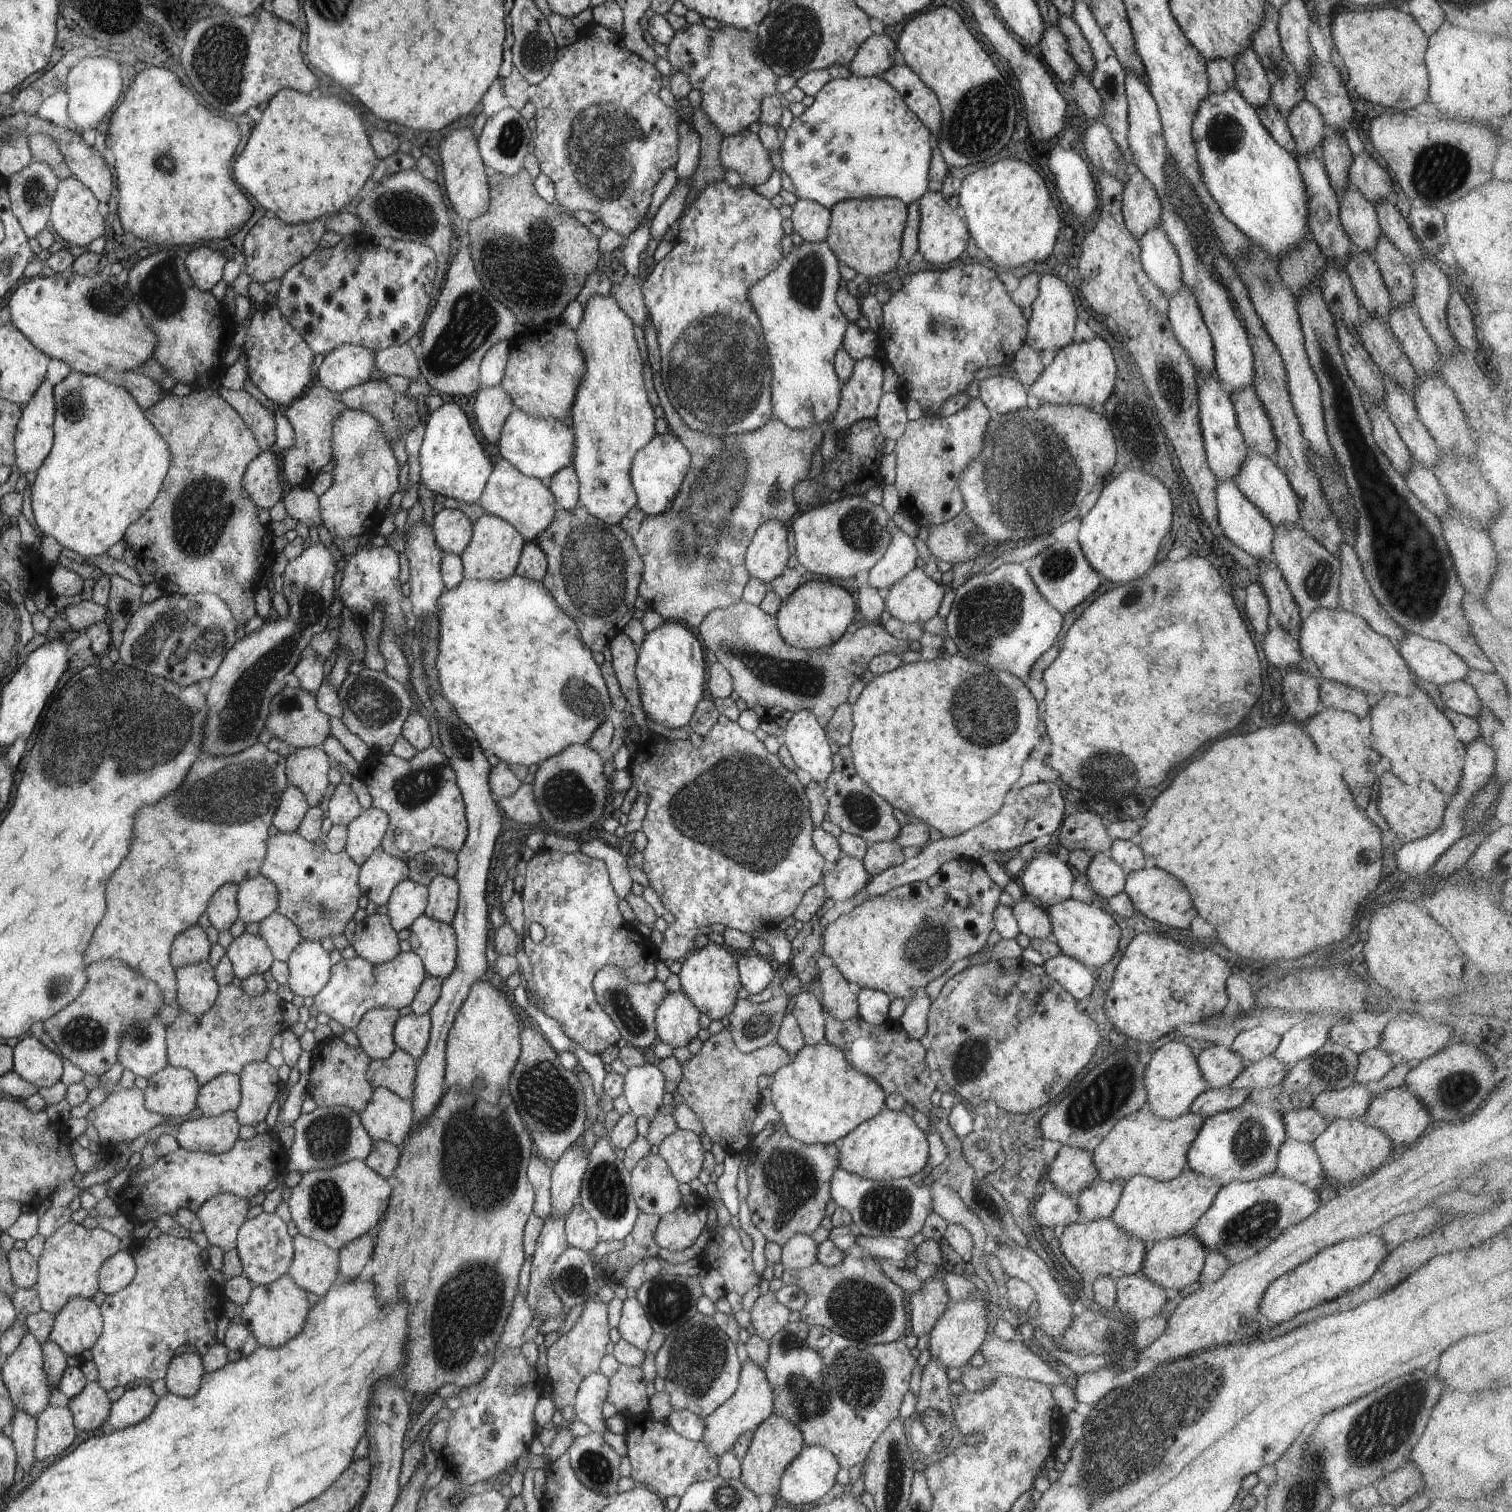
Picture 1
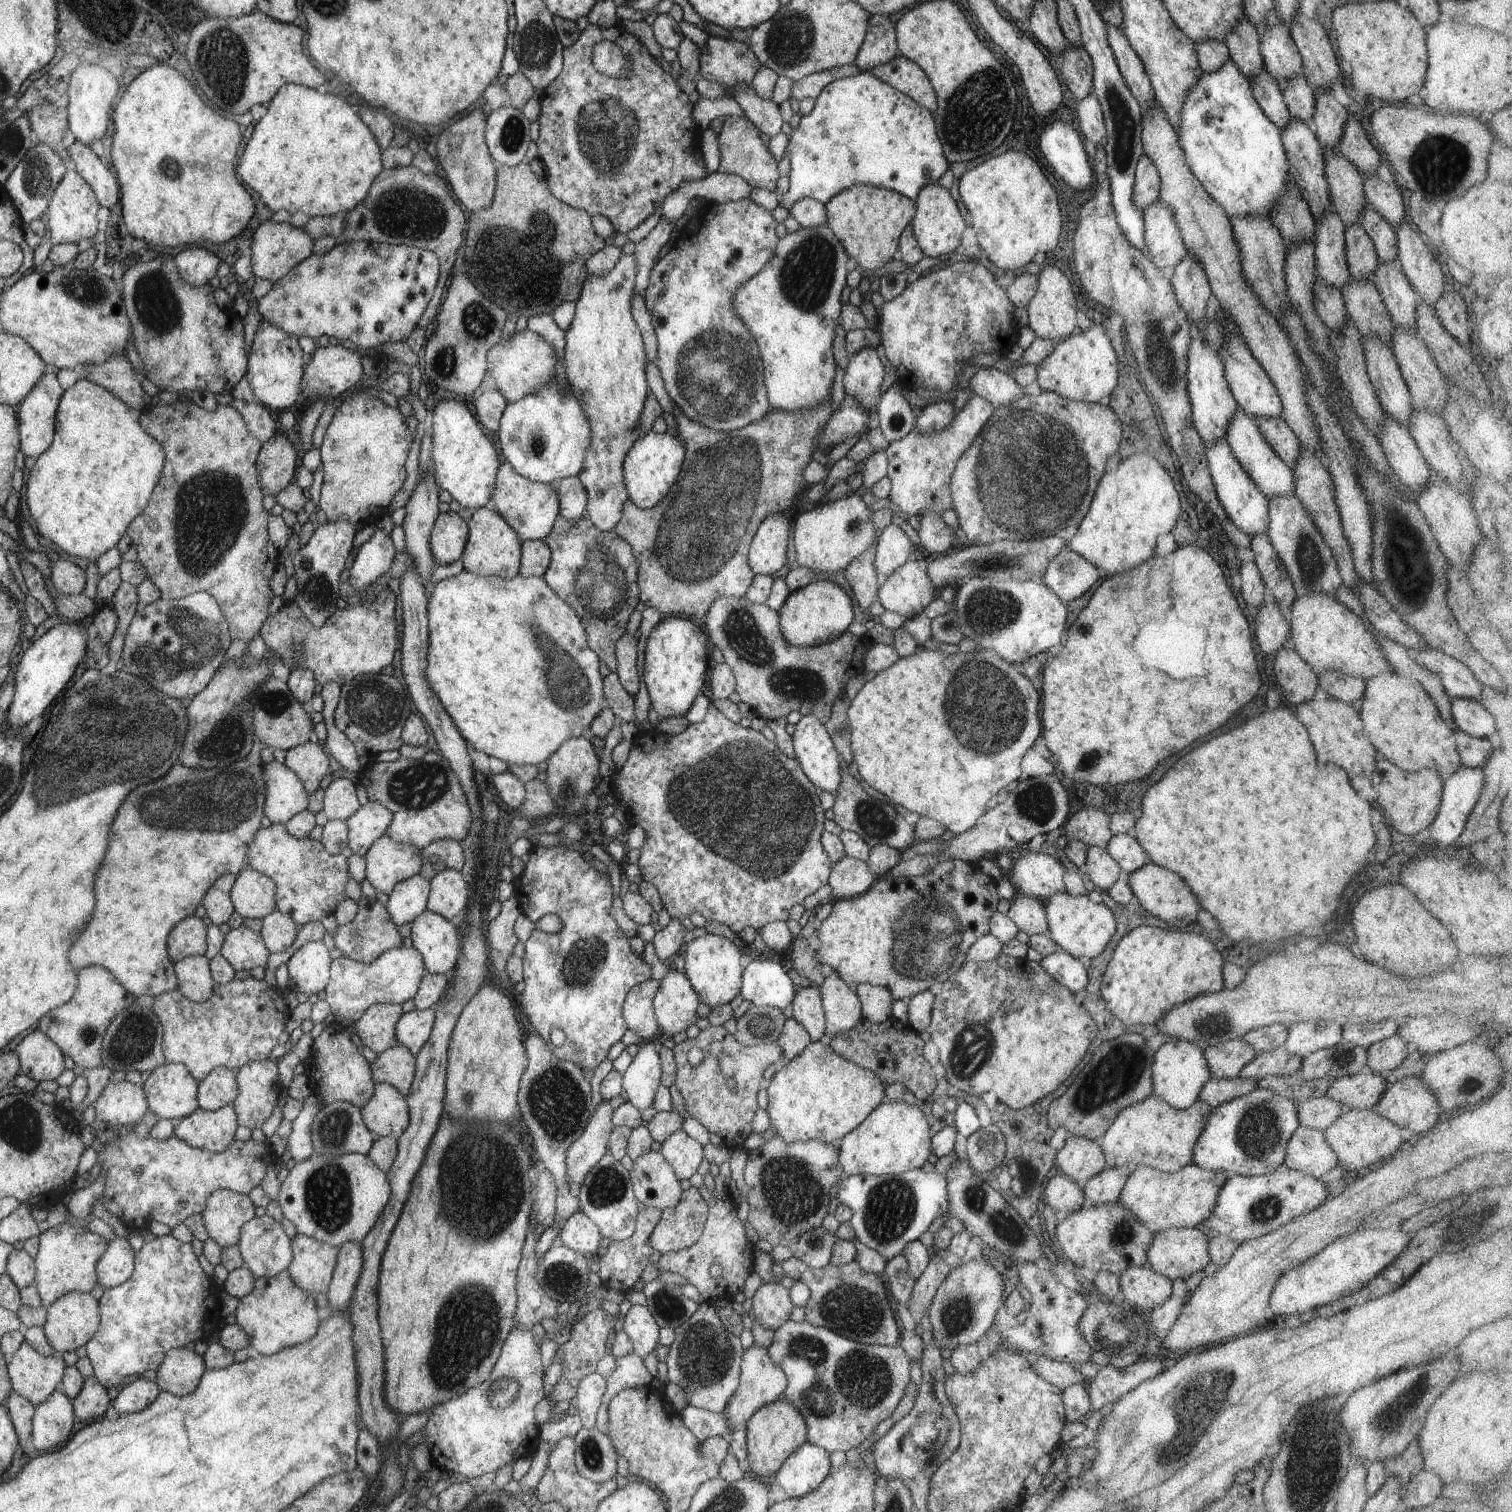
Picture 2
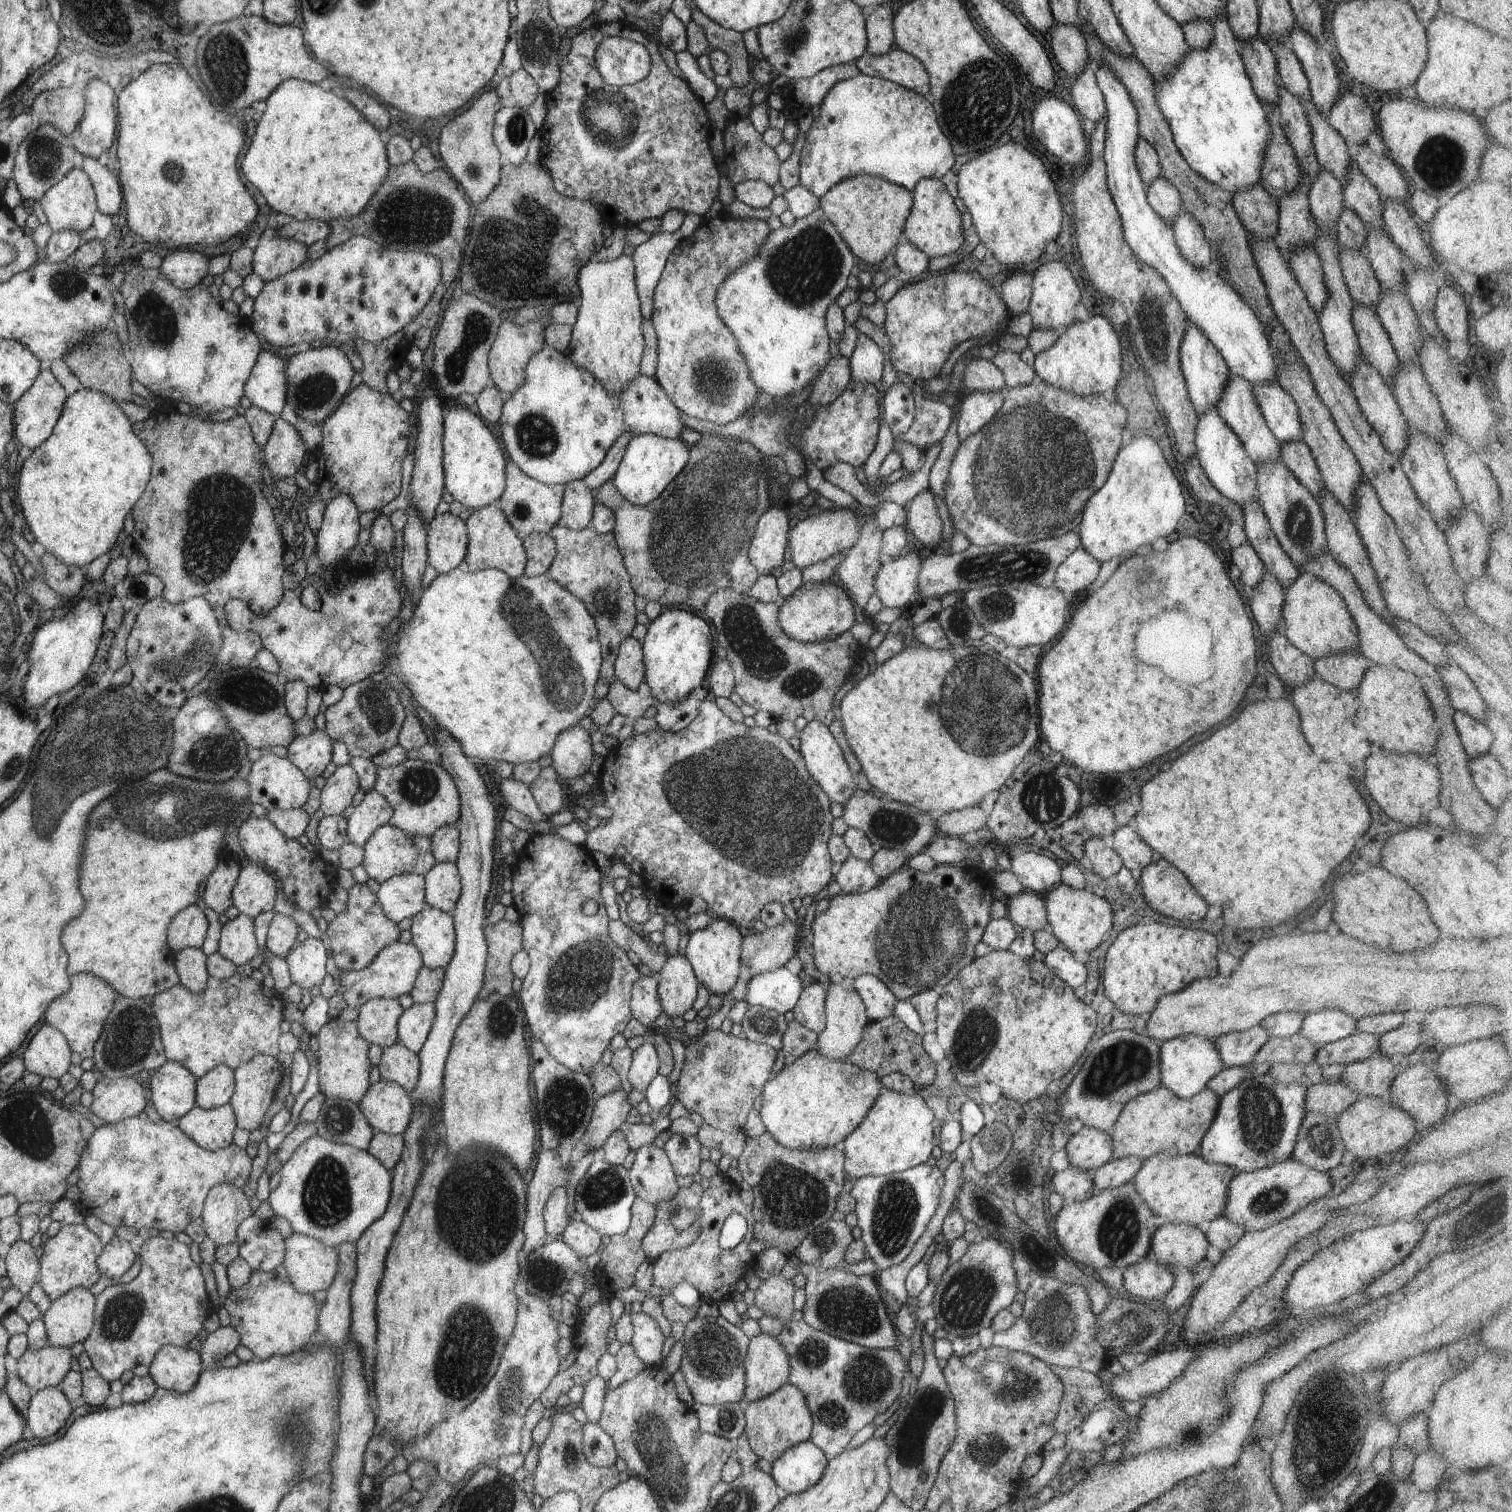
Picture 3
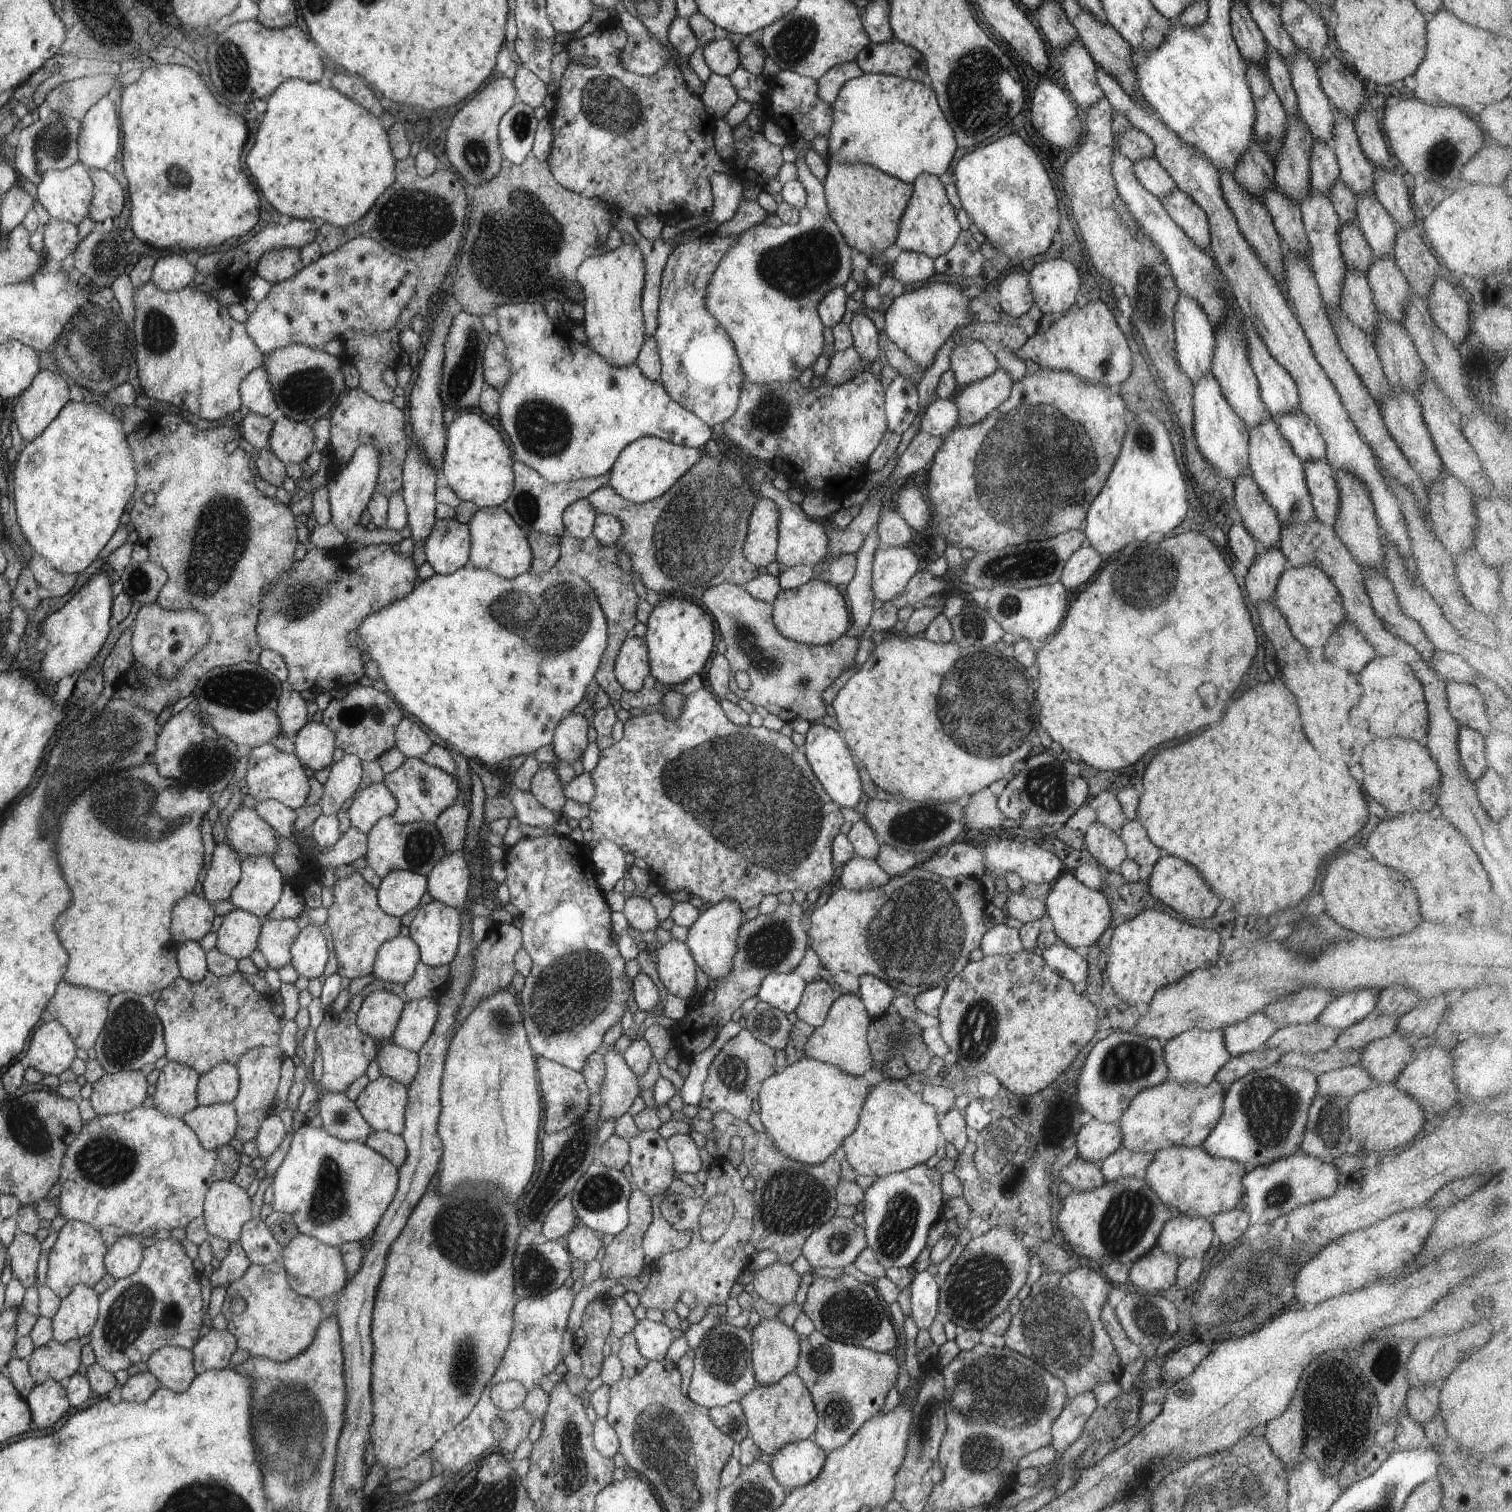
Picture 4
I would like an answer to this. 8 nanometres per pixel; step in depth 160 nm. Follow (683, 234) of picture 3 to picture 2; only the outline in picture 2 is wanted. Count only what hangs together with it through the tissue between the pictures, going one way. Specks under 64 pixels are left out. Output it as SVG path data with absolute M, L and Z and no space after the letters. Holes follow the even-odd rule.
M660 217L658 224L635 246L635 255L638 260L638 272L636 278L636 292L638 294L645 293L649 286L650 275L653 268L660 259L660 250L665 248L665 244L669 241L670 232L674 228L666 217Z

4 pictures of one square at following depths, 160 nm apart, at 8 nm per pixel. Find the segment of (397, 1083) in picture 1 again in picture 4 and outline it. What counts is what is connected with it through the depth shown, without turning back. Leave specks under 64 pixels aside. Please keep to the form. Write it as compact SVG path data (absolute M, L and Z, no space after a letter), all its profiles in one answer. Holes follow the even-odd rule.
M384 1042L376 1062L382 1077L388 1077L402 1084L409 1085L416 1078L418 1054L402 1048L393 1042Z

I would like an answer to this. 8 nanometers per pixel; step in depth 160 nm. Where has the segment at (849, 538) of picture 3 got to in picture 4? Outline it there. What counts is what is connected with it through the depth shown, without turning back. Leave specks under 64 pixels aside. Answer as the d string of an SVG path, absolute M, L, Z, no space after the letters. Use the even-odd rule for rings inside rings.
M764 481L760 483L760 494L772 499L777 505L780 513L778 529L777 562L784 566L793 567L806 565L813 567L820 563L828 552L829 540L826 534L825 522L811 519L803 510L801 505L790 501L788 491L776 488L772 483Z

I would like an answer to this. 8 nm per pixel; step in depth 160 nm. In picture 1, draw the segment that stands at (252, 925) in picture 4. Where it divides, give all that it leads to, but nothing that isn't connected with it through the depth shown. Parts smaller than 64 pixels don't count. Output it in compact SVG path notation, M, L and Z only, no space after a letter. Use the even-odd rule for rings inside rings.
M245 932L231 942L225 954L232 961L236 978L248 979L252 974L263 975L270 970L274 958L268 945L259 934Z

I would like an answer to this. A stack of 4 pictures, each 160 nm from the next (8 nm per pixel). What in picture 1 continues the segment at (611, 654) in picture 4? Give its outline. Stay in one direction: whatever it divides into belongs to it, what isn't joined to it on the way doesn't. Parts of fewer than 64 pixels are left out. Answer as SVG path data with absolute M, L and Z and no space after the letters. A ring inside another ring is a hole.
M582 506L558 509L556 518L534 541L547 558L548 570L541 580L542 584L550 591L562 612L574 619L581 641L592 652L602 652L632 622L634 600L639 593L636 590L639 590L638 584L641 584L644 574L644 561L637 551L636 542L620 524L606 524Z

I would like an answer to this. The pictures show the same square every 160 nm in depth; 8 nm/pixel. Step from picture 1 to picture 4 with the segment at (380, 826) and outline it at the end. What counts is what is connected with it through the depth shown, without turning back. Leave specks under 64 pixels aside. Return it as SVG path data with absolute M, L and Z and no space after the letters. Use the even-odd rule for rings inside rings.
M383 782L363 788L354 796L348 810L351 827L368 834L385 817L392 817L397 810L397 799Z

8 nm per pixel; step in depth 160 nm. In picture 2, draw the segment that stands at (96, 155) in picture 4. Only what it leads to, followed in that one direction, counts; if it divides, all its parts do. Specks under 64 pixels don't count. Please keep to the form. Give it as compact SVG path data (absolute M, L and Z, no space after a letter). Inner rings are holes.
M95 64L80 65L72 73L67 90L69 103L67 106L69 129L74 133L75 140L85 145L92 145L94 141L101 139L108 130L110 114L112 114L112 102L118 94L120 86L112 72Z

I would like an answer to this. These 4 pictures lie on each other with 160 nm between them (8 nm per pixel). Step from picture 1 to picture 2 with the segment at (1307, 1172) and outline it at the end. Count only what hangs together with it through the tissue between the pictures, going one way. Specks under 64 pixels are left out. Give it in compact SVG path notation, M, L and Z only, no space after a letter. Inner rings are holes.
M1302 1125L1288 1139L1284 1164L1292 1170L1319 1179L1337 1164L1337 1156L1326 1142L1322 1131L1304 1128Z

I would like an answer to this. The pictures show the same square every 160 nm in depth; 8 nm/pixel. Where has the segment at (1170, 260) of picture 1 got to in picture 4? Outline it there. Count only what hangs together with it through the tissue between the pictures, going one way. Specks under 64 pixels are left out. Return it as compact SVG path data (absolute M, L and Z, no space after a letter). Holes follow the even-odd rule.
M1152 156L1134 163L1135 175L1138 182L1150 194L1159 199L1174 192L1177 188L1174 179L1162 168L1162 165Z

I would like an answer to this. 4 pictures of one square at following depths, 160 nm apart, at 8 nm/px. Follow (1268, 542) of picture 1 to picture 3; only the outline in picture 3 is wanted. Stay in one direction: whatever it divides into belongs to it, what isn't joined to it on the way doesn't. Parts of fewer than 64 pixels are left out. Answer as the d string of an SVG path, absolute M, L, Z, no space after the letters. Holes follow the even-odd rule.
M1210 408L1208 412L1198 416L1194 446L1196 446L1199 464L1202 466L1206 476L1208 476L1210 483L1220 494L1232 500L1232 502L1240 504L1242 508L1248 500L1257 499L1256 465L1252 462L1252 458L1248 457L1242 440L1220 418L1218 408Z

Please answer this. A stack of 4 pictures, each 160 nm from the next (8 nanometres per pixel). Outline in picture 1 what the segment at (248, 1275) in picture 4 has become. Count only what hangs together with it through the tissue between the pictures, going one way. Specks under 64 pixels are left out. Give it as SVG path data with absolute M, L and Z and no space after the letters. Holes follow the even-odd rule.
M281 1276L268 1286L255 1285L248 1302L239 1311L241 1324L254 1335L259 1346L276 1348L284 1346L300 1334L310 1310L312 1309L308 1302L308 1294L302 1287L298 1288L297 1281L291 1276Z

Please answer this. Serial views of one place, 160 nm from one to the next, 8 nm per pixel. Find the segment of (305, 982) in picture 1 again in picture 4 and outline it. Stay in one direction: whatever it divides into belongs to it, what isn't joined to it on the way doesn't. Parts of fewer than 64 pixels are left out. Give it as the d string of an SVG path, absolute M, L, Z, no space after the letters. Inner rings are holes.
M308 925L301 930L292 946L290 964L299 976L304 976L308 980L320 978L324 974L328 956L330 956L330 950L320 932L320 926Z

